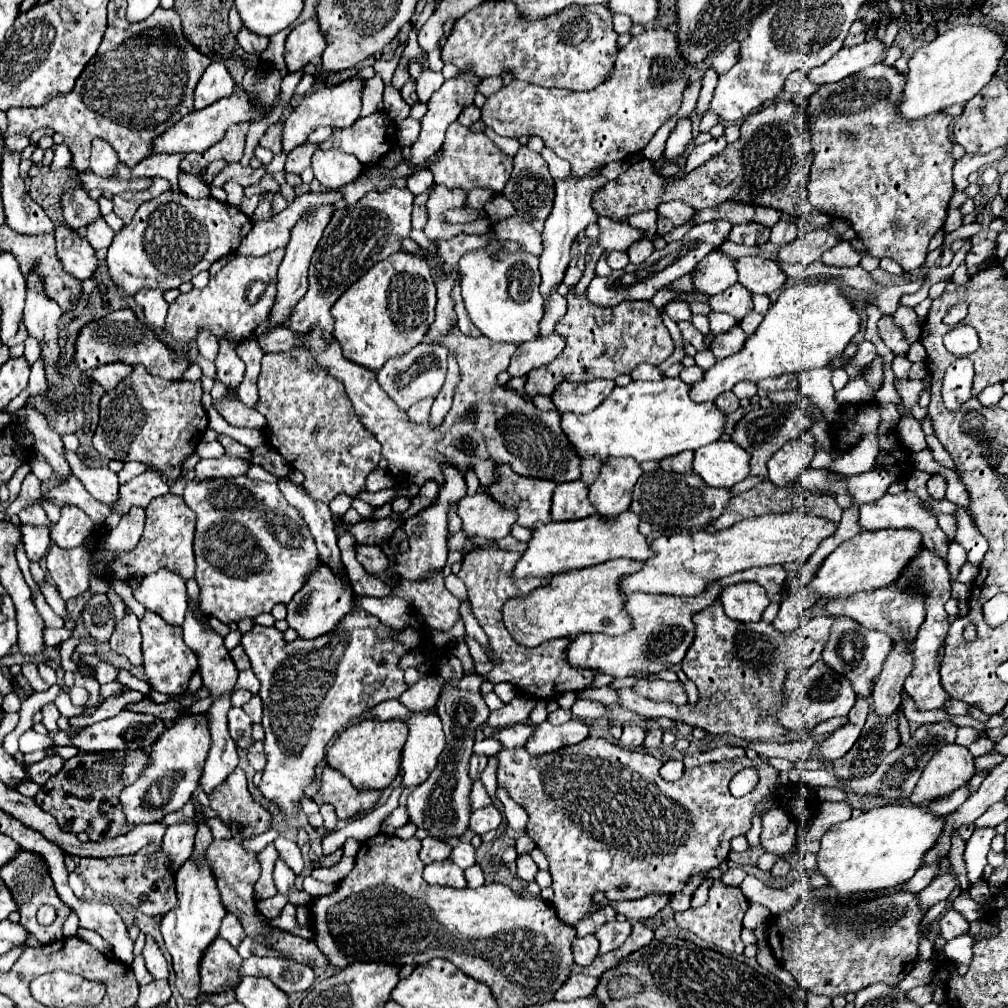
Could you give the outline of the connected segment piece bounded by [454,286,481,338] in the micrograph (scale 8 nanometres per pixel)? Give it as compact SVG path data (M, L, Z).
M458 286L454 288L454 302L456 302L457 325L460 331L466 336L479 337L481 335L480 331L472 324L466 310L464 310L464 302L462 302Z

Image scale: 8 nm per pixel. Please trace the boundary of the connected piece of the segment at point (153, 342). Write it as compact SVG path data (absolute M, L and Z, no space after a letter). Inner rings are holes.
M130 308L116 310L106 318L88 324L78 336L76 364L80 370L86 372L100 364L110 364L110 362L124 362L130 366L144 364L150 374L160 376L164 380L180 380L186 368L190 366L188 354L172 352L170 346L164 340L160 340L146 324L142 324Z

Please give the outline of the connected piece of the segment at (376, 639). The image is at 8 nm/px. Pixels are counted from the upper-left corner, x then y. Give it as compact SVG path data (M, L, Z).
M362 608L350 610L332 632L318 636L314 640L296 638L294 642L286 642L282 632L266 626L254 626L250 632L242 636L242 646L250 658L250 668L260 680L260 692L264 704L262 726L266 732L264 752L268 764L262 774L260 792L284 808L288 814L298 810L298 800L304 796L304 786L312 782L314 766L324 760L326 744L338 734L350 720L358 718L362 712L386 702L390 698L398 698L406 688L410 688L404 680L404 672L398 668L400 658L408 652L400 640L394 636L398 630L382 624L376 616L368 614Z

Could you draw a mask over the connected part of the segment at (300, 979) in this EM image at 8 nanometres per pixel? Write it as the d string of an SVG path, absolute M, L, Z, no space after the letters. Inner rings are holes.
M252 956L242 962L242 976L264 976L272 980L286 994L306 992L314 982L314 972L310 966L304 966L286 958L258 958Z

